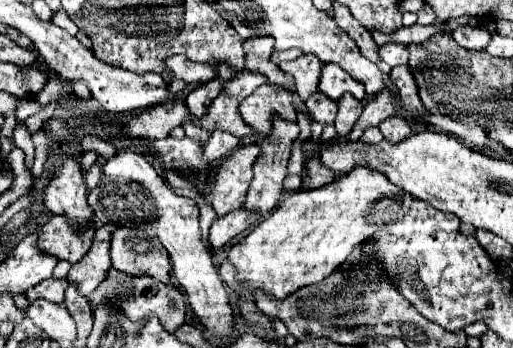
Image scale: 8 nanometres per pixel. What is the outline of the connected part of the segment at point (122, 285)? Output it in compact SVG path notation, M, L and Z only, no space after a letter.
M114 268L106 272L106 280L90 296L90 306L94 310L98 308L100 302L112 304L116 310L122 310L132 322L144 322L148 314L154 314L168 332L176 332L176 328L182 326L186 320L186 294L180 288L172 284L162 284L150 276L138 278L124 272L116 272Z

